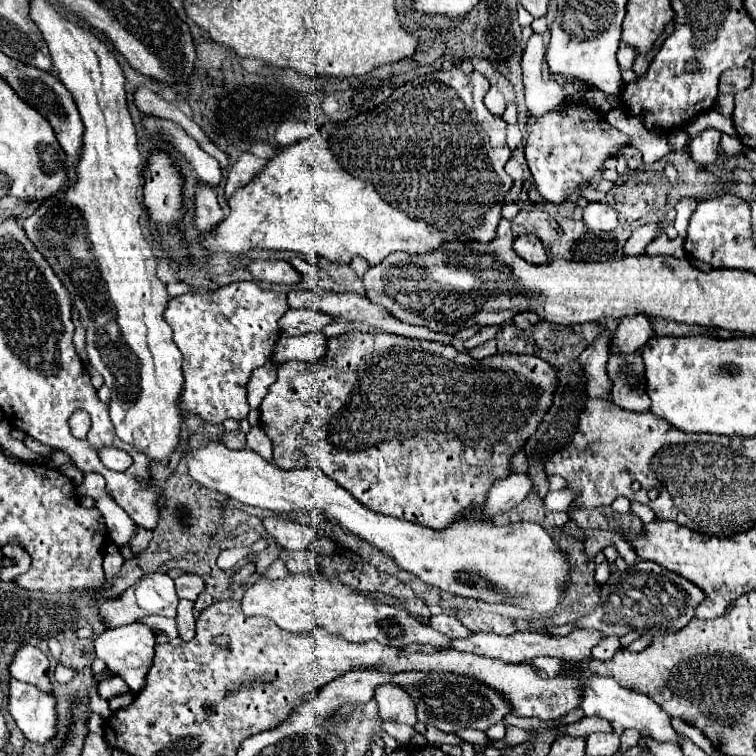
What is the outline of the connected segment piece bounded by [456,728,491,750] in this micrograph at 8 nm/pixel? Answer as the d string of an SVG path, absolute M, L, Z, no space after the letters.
M471 728L459 730L458 732L456 732L456 735L458 735L463 741L470 742L471 744L480 745L483 750L491 741L491 739L487 737L485 732Z

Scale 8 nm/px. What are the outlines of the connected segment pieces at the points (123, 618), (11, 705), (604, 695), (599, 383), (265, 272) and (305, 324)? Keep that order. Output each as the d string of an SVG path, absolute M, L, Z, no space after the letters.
M148 574L142 580L138 580L134 586L130 586L118 600L100 600L98 608L100 608L100 618L106 626L114 628L114 626L124 626L124 624L132 624L138 618L144 616L176 616L176 606L178 606L178 596L174 590L174 582L168 574Z
M10 678L8 712L30 742L44 744L56 736L56 710L52 694Z
M584 674L580 706L586 710L586 716L602 716L610 720L616 734L622 734L624 730L634 728L638 732L648 730L650 736L658 742L678 742L678 736L670 726L668 714L664 714L664 710L652 698L648 698L646 694L638 694L636 690L628 690L620 686L614 678L598 676L598 674Z
M606 330L602 336L598 336L582 354L580 354L580 366L586 378L586 392L590 398L602 398L608 400L608 390L612 388L612 380L606 374L606 364L610 358L610 330Z
M258 260L248 264L248 270L256 280L274 284L298 284L302 278L292 264L284 260Z
M300 308L300 310L288 310L278 326L280 332L284 336L296 336L296 334L306 334L306 332L316 332L322 330L326 324L332 324L332 316L316 312L316 310L308 310L308 308Z

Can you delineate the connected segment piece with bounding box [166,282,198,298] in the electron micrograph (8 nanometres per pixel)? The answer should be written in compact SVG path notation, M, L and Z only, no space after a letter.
M174 282L174 284L168 284L168 286L166 286L166 290L168 290L168 296L170 296L170 298L174 298L174 296L180 296L180 294L185 294L189 291L198 291L197 289L186 284L186 282Z

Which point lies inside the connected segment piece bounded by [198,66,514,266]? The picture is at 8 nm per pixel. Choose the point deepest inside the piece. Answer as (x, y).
(425, 168)

